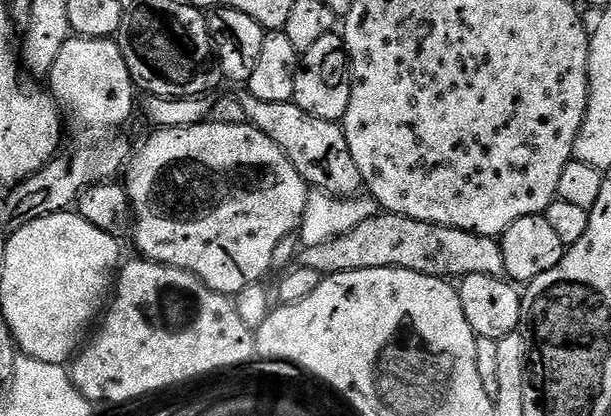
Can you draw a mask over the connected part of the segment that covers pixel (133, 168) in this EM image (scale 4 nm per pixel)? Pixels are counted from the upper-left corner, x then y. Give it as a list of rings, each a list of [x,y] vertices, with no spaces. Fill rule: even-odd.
[[[213,122],[198,123],[197,125],[189,125],[188,127],[164,127],[156,130],[155,135],[151,135],[143,143],[143,148],[134,152],[133,158],[125,171],[125,186],[127,189],[127,196],[131,202],[131,209],[133,212],[133,240],[135,239],[135,247],[140,256],[145,259],[152,259],[154,263],[163,263],[166,267],[176,267],[177,269],[185,269],[186,271],[192,271],[201,281],[205,281],[205,285],[209,285],[209,289],[213,289],[217,293],[226,295],[228,297],[234,297],[238,295],[241,289],[245,289],[250,283],[260,282],[264,277],[263,274],[268,274],[271,271],[271,262],[273,261],[273,249],[277,249],[277,244],[281,241],[285,241],[285,237],[295,235],[299,230],[299,222],[303,219],[305,213],[305,201],[309,194],[309,188],[307,182],[301,177],[301,173],[297,173],[297,169],[293,169],[293,161],[289,161],[289,157],[285,157],[285,153],[281,149],[281,145],[277,145],[277,141],[273,141],[273,137],[265,137],[265,133],[261,133],[261,129],[251,126],[250,123],[245,122],[243,124],[217,124]]]

